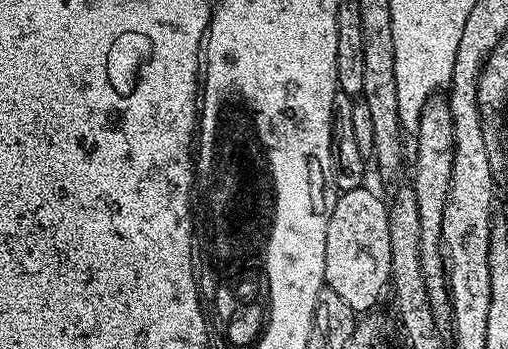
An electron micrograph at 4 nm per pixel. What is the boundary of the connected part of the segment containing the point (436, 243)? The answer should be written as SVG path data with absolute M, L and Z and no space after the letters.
M432 98L425 106L425 110L419 119L419 127L414 133L415 139L415 180L413 187L417 198L417 214L421 218L421 270L425 276L427 287L427 301L431 303L431 309L435 315L435 321L443 326L451 319L451 298L447 295L447 278L445 275L445 261L441 251L443 243L443 211L447 205L449 194L449 178L453 174L453 118L451 108L447 105L446 99Z

